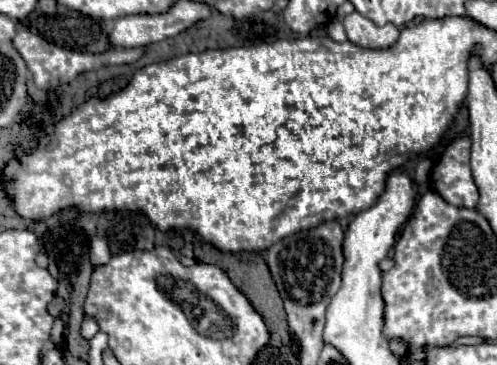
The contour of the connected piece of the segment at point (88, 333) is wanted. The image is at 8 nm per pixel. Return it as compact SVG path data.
M85 315L85 317L83 317L83 323L81 323L81 335L83 335L85 339L91 339L97 331L99 331L97 319L91 317L91 315Z

